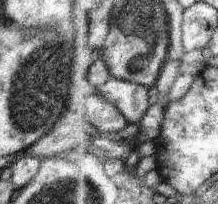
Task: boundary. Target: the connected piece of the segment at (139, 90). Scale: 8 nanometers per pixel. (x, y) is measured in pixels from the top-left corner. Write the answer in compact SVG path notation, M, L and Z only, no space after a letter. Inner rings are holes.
M112 78L97 91L116 104L130 122L140 124L150 110L150 100L154 99L154 96L150 96L150 89L134 81Z

